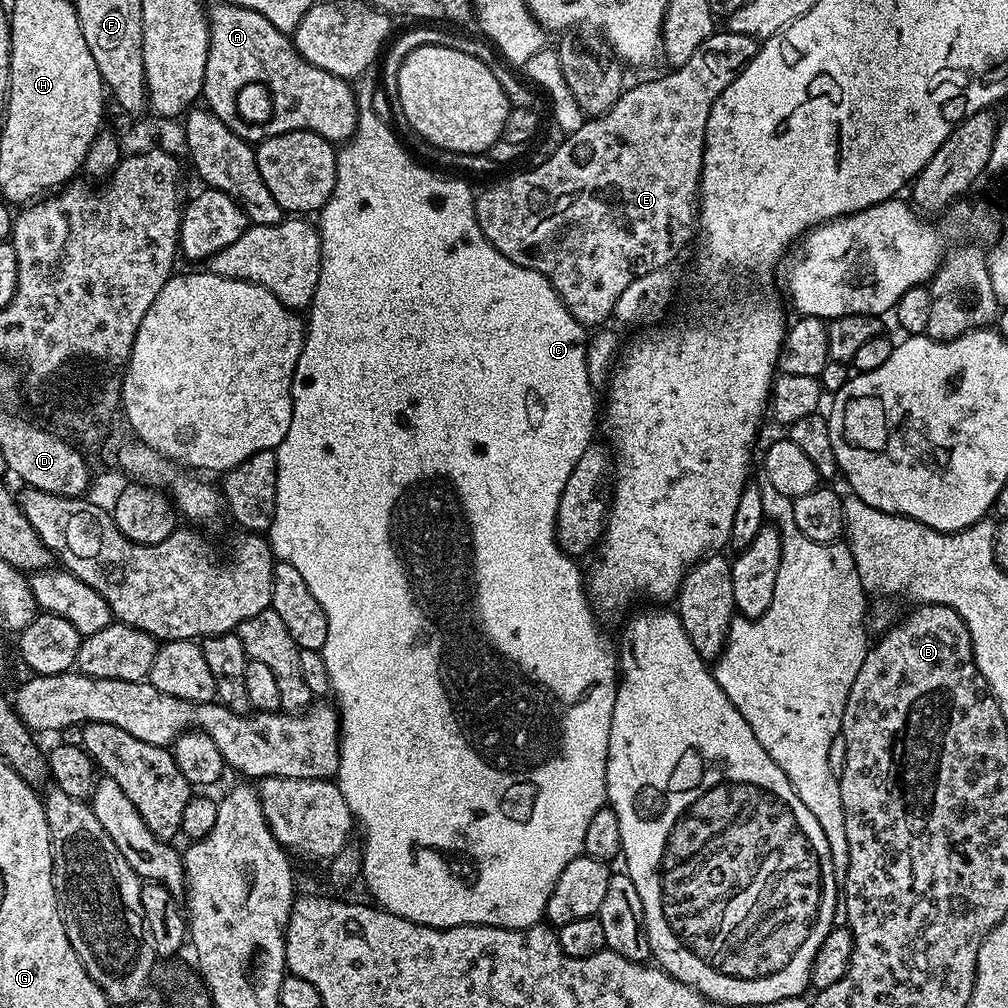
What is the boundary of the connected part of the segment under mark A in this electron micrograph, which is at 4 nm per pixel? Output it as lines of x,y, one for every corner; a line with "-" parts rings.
234,2
216,4
207,9
208,57
204,75
203,103
238,138
249,142
268,140
287,132
313,132
333,142
347,142
356,133
356,92
349,81
335,76
296,53
289,33
278,30
274,22
262,18
254,10
246,10

